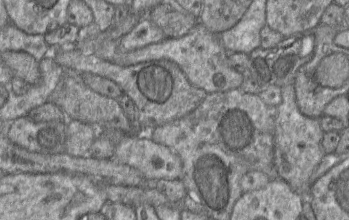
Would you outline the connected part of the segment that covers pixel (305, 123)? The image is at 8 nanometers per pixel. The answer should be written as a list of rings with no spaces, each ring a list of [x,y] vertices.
[[[293,85],[281,87],[282,101],[277,106],[274,133],[274,168],[276,176],[285,180],[291,189],[299,193],[304,202],[311,203],[310,176],[325,155],[321,141],[324,131],[319,118],[302,114],[296,102]]]

